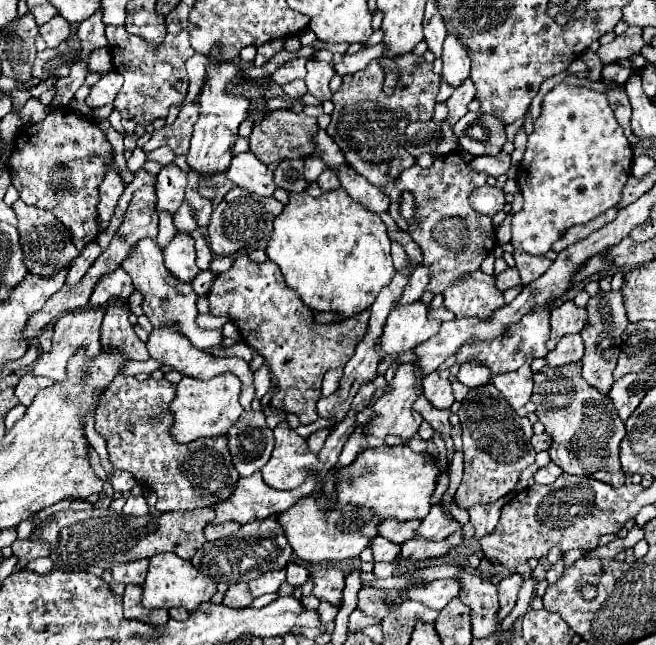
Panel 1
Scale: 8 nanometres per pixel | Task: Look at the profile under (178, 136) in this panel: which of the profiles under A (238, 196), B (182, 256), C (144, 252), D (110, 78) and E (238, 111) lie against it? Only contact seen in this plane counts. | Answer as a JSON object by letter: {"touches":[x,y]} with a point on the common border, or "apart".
{"A":"apart","B":"apart","C":"apart","D":"apart","E":{"touches":[193,126]}}

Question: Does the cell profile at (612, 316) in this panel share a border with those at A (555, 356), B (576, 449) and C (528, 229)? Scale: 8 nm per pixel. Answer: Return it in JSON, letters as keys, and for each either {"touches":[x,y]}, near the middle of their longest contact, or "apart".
{"A":{"touches":[583,344]},"B":{"touches":[596,388]},"C":"apart"}

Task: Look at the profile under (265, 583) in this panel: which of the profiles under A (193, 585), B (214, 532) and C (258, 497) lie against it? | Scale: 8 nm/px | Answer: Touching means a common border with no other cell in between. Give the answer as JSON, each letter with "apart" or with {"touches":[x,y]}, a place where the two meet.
{"A":"apart","B":"apart","C":"apart"}

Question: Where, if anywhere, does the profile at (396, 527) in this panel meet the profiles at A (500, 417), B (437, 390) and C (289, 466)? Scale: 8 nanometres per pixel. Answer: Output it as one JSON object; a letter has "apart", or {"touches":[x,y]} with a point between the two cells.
{"A":"apart","B":"apart","C":"apart"}

